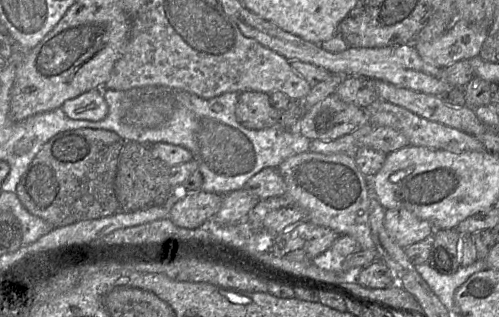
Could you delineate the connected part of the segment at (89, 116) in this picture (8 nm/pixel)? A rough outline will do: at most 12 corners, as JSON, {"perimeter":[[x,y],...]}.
{"perimeter":[[103,89],[66,100],[60,107],[74,120],[99,121],[108,105]]}

